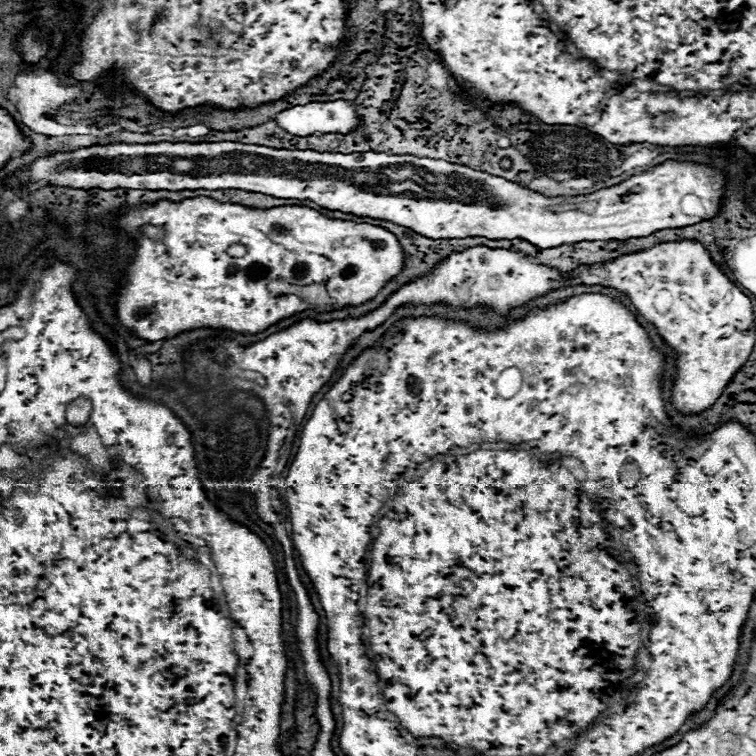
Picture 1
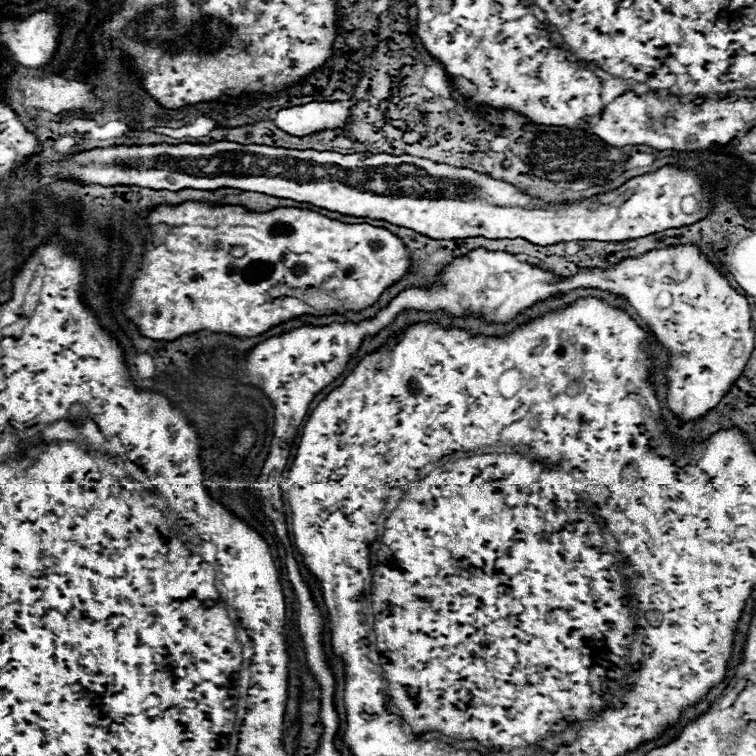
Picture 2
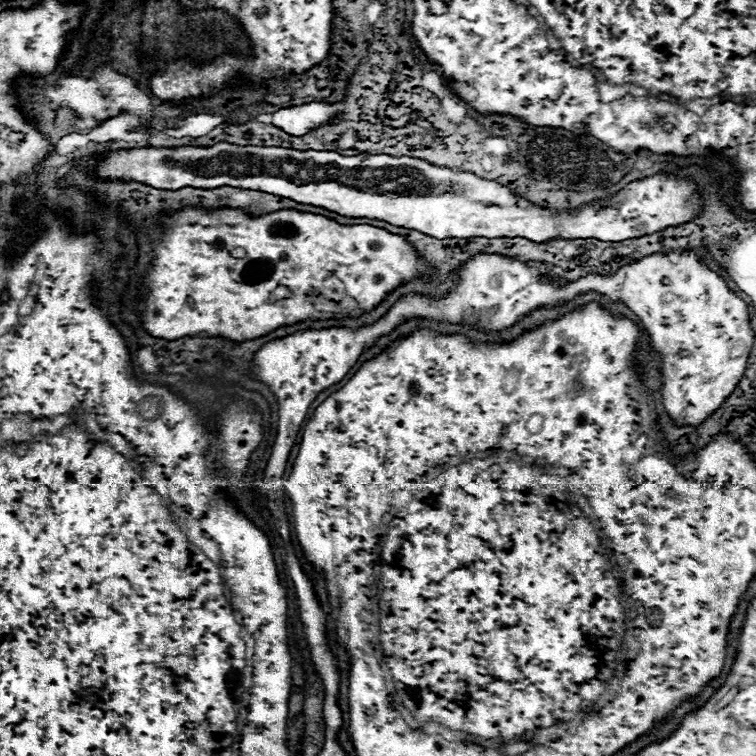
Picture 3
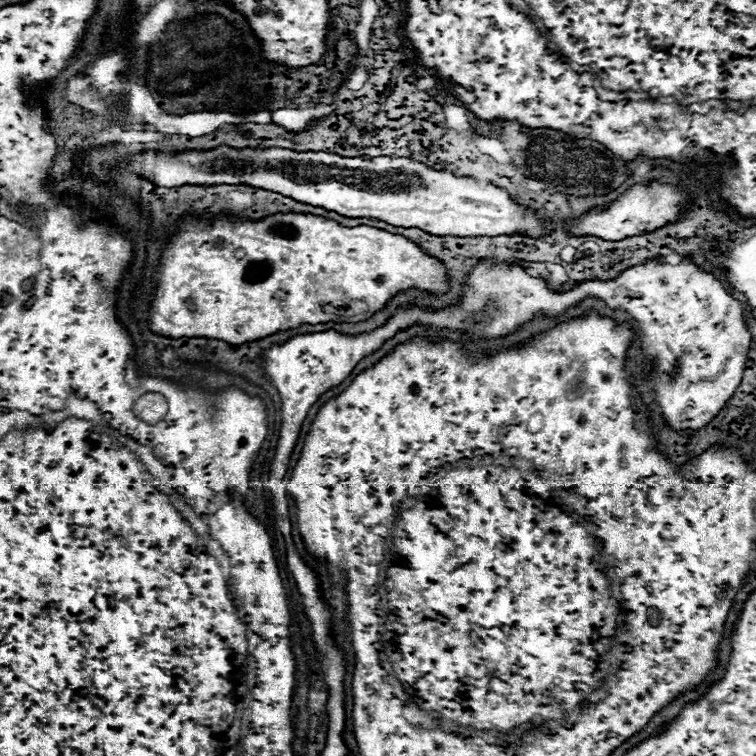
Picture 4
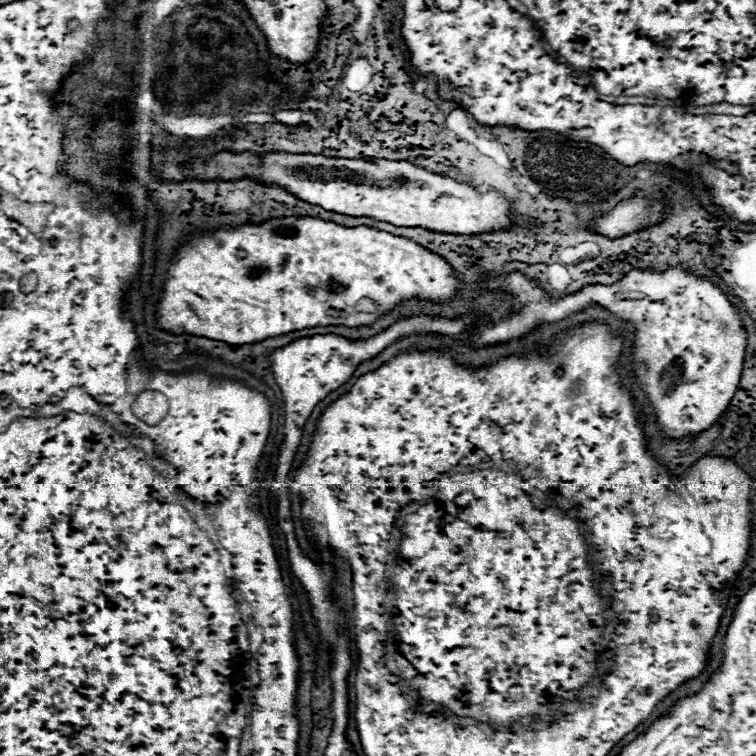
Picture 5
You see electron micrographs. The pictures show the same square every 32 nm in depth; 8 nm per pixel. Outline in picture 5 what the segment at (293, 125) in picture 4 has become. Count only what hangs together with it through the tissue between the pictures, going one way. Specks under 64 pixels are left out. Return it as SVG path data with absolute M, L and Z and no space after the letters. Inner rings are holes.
M280 110L274 114L274 118L284 124L284 126L290 126L290 128L296 128L302 124L302 116L304 116L304 110Z

